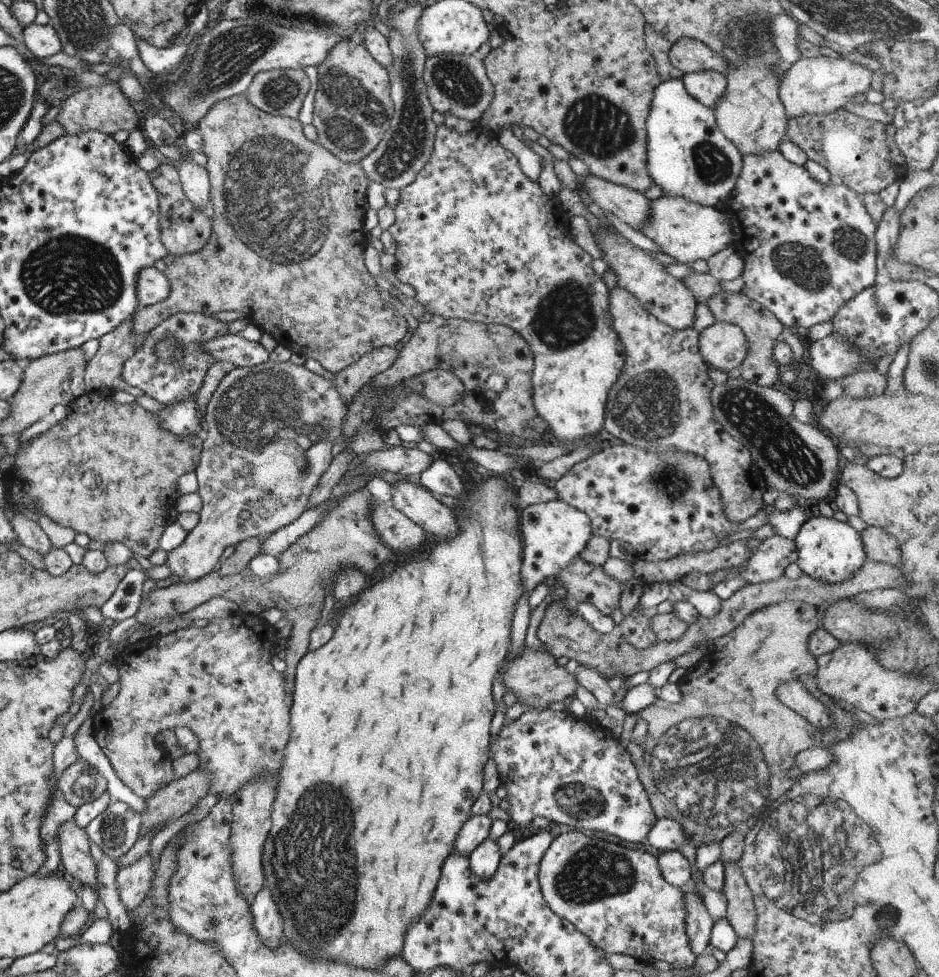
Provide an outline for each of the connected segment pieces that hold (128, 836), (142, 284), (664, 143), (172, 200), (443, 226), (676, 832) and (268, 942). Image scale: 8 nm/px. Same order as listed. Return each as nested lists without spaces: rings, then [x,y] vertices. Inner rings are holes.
[[[110,802],[84,830],[89,841],[97,844],[105,856],[115,860],[133,846],[140,824],[140,815],[127,804]]]
[[[153,266],[141,268],[135,276],[135,296],[139,308],[151,306],[167,298],[169,282],[162,272]]]
[[[682,78],[660,82],[653,89],[650,109],[645,119],[645,170],[651,178],[653,185],[663,190],[664,196],[681,196],[689,202],[701,204],[701,206],[713,206],[721,209],[723,202],[729,198],[733,184],[741,170],[741,157],[739,151],[730,140],[717,128],[713,109],[703,106],[695,98],[687,94],[683,86]]]
[[[159,158],[158,166],[147,173],[149,184],[155,188],[157,194],[159,240],[166,254],[171,256],[183,256],[203,250],[213,232],[211,212],[201,212],[187,200],[179,184],[177,169],[176,163]]]
[[[475,125],[472,129],[467,130],[459,134],[454,129],[443,126],[437,126],[437,132],[435,132],[435,140],[433,141],[433,152],[431,152],[431,156],[427,156],[429,160],[425,162],[425,166],[423,166],[423,170],[419,170],[419,174],[415,176],[415,180],[411,182],[411,184],[407,184],[405,188],[401,188],[399,190],[399,202],[395,204],[395,210],[393,209],[393,214],[395,216],[395,222],[387,231],[393,238],[393,242],[395,242],[395,252],[393,252],[393,258],[395,258],[394,264],[394,274],[391,277],[391,281],[404,289],[404,291],[408,292],[414,297],[414,300],[419,302],[423,308],[425,308],[426,312],[430,312],[431,314],[437,317],[443,318],[457,318],[466,321],[481,321],[485,324],[493,323],[493,324],[501,324],[503,326],[507,326],[514,330],[515,332],[521,334],[521,336],[525,339],[529,346],[529,350],[532,352],[533,356],[533,368],[531,373],[531,384],[532,384],[532,402],[533,408],[535,408],[535,412],[537,412],[537,416],[547,424],[547,435],[551,434],[559,445],[568,445],[571,450],[575,448],[575,442],[577,440],[581,440],[581,438],[585,438],[585,436],[591,436],[591,434],[595,434],[599,429],[603,426],[603,418],[605,412],[605,403],[607,400],[607,392],[609,392],[609,388],[615,384],[615,380],[617,380],[617,376],[619,376],[619,372],[623,368],[623,363],[625,362],[625,356],[623,352],[623,346],[621,346],[621,342],[619,342],[619,338],[617,338],[617,332],[611,328],[611,314],[609,314],[609,290],[605,284],[603,284],[603,280],[598,278],[591,267],[591,257],[589,254],[585,253],[578,245],[576,245],[571,236],[568,234],[567,231],[567,217],[562,215],[558,210],[557,207],[551,203],[551,200],[540,191],[539,185],[536,182],[529,182],[527,180],[527,176],[521,172],[519,168],[517,159],[515,158],[514,154],[507,151],[505,148],[501,147],[499,143],[497,143],[497,138],[494,134],[490,134],[485,130],[482,130],[478,125]]]
[[[660,818],[651,824],[645,841],[655,850],[677,851],[682,843],[689,842],[689,836],[683,834],[681,824],[674,822],[673,819]]]
[[[267,886],[257,892],[257,896],[250,904],[251,920],[253,920],[253,928],[259,936],[259,940],[263,942],[263,946],[267,948],[277,948],[279,944],[283,944],[283,920],[279,916],[279,910],[275,906],[273,896],[269,894]]]

